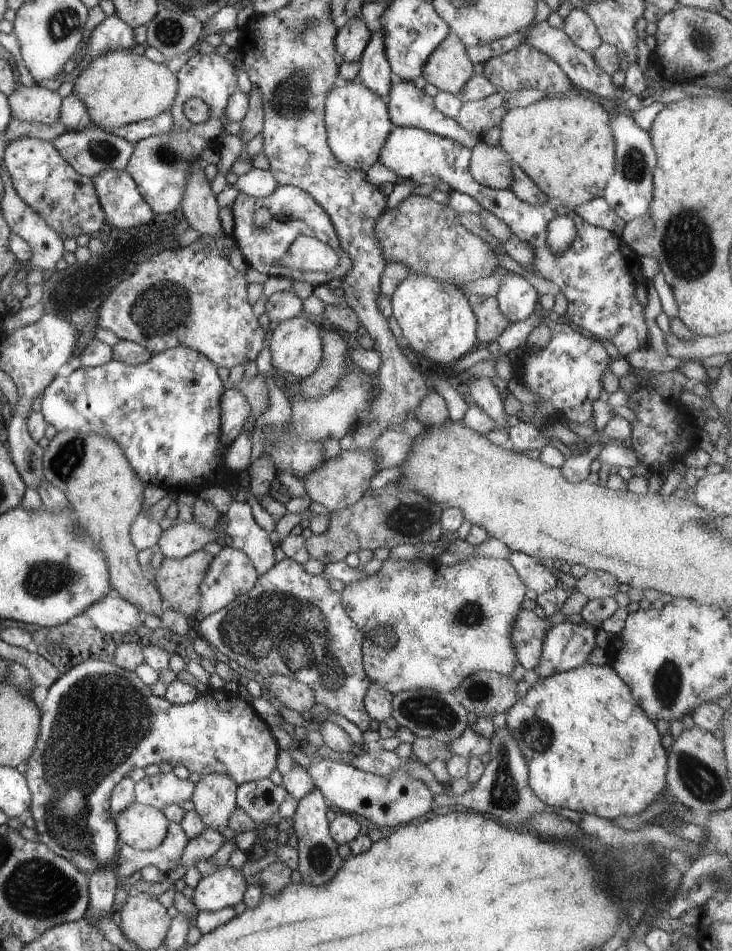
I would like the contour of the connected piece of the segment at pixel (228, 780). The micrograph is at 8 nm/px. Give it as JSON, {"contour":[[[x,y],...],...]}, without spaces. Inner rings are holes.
{"contour":[[[210,773],[194,778],[195,789],[191,798],[195,811],[211,829],[227,826],[230,815],[237,809],[239,784],[227,774]]]}

